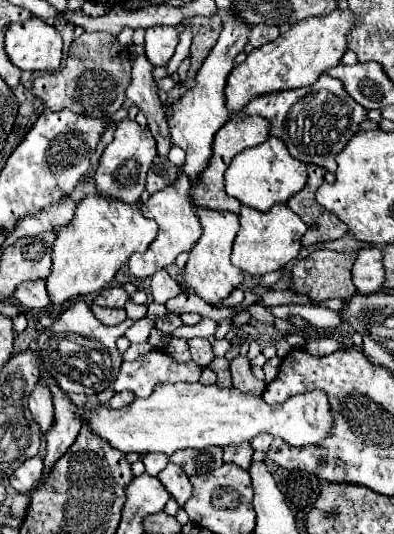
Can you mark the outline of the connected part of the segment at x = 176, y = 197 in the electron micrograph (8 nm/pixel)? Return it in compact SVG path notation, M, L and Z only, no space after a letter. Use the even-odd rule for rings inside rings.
M182 174L180 180L176 180L174 184L166 186L164 190L156 192L146 202L144 216L156 220L158 234L156 234L154 242L150 244L150 248L144 254L134 254L130 258L128 266L130 266L130 272L132 272L134 278L148 278L154 272L158 272L158 270L166 268L168 264L172 264L180 252L190 252L194 248L196 240L202 234L202 228L200 228L200 220L198 220L196 212L188 204L188 190L190 190L190 180L188 180L186 174Z

